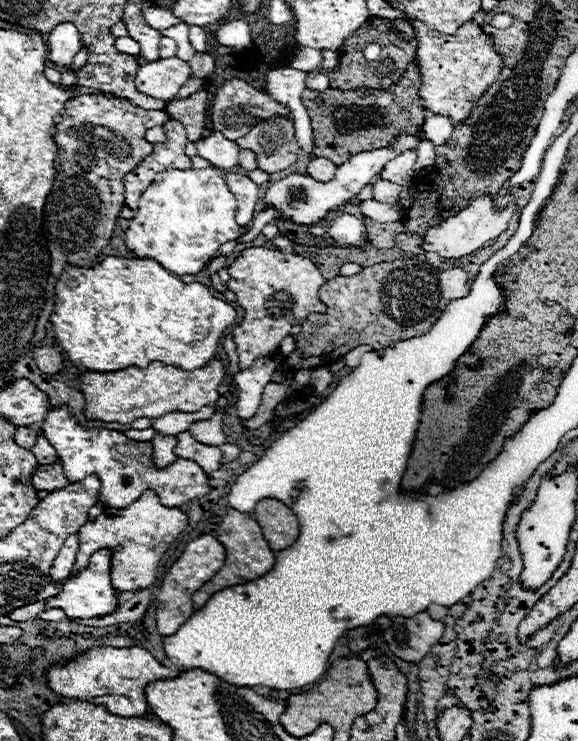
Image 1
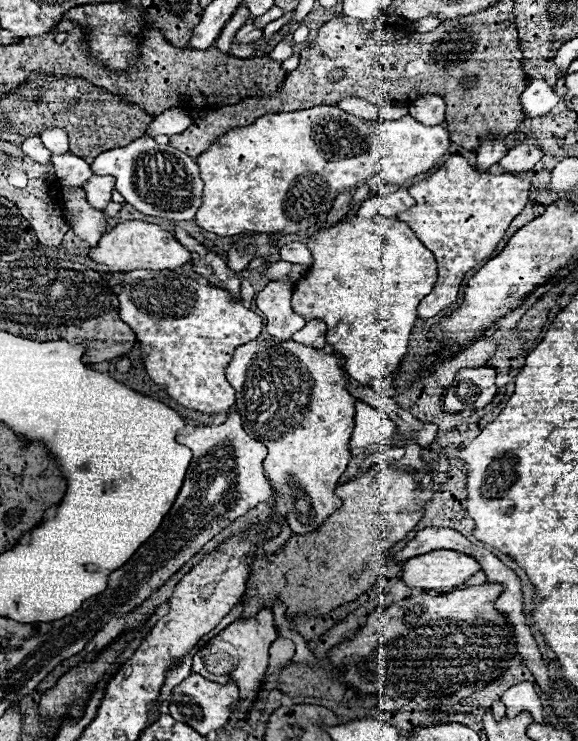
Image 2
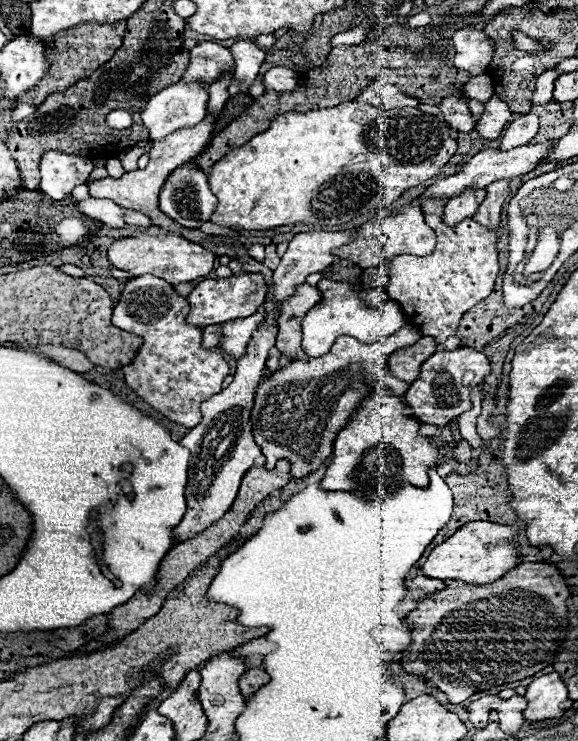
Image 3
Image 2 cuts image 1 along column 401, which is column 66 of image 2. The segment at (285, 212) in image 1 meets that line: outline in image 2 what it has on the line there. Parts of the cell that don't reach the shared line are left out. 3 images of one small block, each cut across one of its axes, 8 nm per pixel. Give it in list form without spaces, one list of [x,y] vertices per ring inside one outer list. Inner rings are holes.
[[[50,128],[50,130],[44,130],[40,134],[44,146],[52,152],[52,154],[66,154],[68,148],[66,148],[66,132],[64,130],[58,130],[58,128]]]

